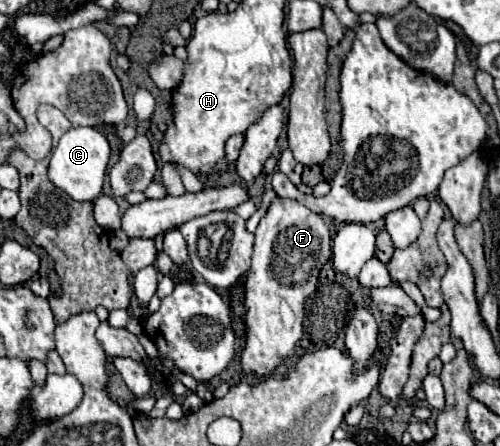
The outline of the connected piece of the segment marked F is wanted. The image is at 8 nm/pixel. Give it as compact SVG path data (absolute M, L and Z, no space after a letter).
M274 198L266 214L262 216L256 238L252 266L246 276L246 344L240 352L240 362L244 372L254 372L256 376L268 376L284 358L294 354L296 344L302 338L302 318L304 302L314 296L318 284L318 272L330 258L330 232L320 214L310 212L300 202L290 198Z

